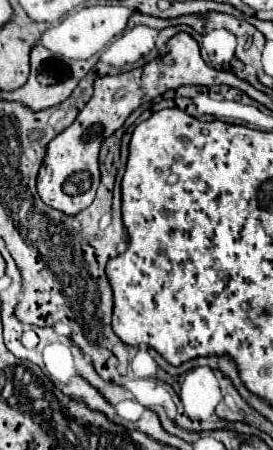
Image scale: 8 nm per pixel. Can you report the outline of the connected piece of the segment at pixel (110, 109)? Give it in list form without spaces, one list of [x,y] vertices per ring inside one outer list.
[[[178,32],[168,40],[168,52],[164,56],[154,58],[152,62],[116,74],[116,76],[98,76],[94,80],[94,94],[88,104],[82,108],[78,118],[70,128],[60,132],[54,140],[46,146],[44,162],[36,176],[36,188],[44,204],[62,210],[64,214],[78,214],[96,196],[100,184],[100,168],[98,168],[98,154],[102,142],[112,136],[126,118],[146,100],[164,94],[166,90],[180,88],[186,84],[196,86],[212,86],[212,84],[228,84],[234,86],[234,74],[230,70],[216,70],[202,60],[198,42],[188,32]]]

